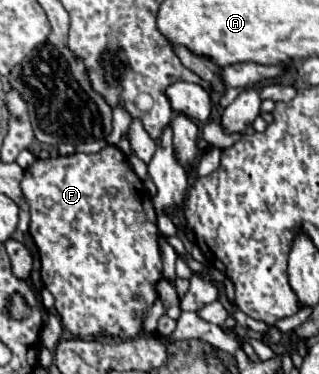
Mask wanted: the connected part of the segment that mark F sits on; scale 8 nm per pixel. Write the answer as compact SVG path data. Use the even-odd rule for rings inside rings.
M107 145L97 155L85 155L85 153L73 153L69 157L49 157L49 159L35 159L29 169L25 169L25 177L21 181L21 189L25 195L25 201L31 207L31 225L29 233L33 235L39 255L41 255L41 279L45 287L55 297L55 309L61 317L63 327L73 333L75 337L93 337L93 335L113 335L121 339L133 339L137 335L143 335L143 321L147 317L147 311L157 299L157 283L163 279L161 275L161 251L159 251L159 229L157 229L157 215L151 203L151 197L143 189L143 181L135 175L131 165L127 163L127 157L113 145ZM139 293L141 301L133 301L131 295Z

